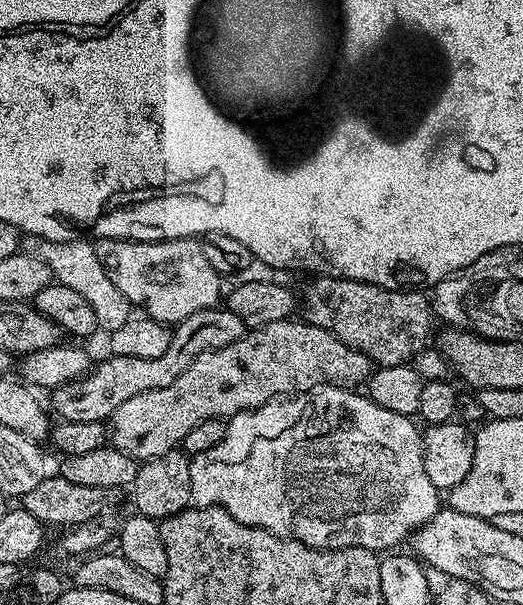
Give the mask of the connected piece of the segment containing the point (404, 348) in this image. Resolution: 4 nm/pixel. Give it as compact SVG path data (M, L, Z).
M315 276L308 286L307 293L301 296L301 316L313 326L321 326L329 330L345 346L365 354L372 365L393 367L407 364L414 356L428 347L431 336L431 320L433 321L433 304L422 296L419 290L400 290L398 288L382 288L376 284L366 284L356 280L340 280L338 276Z

